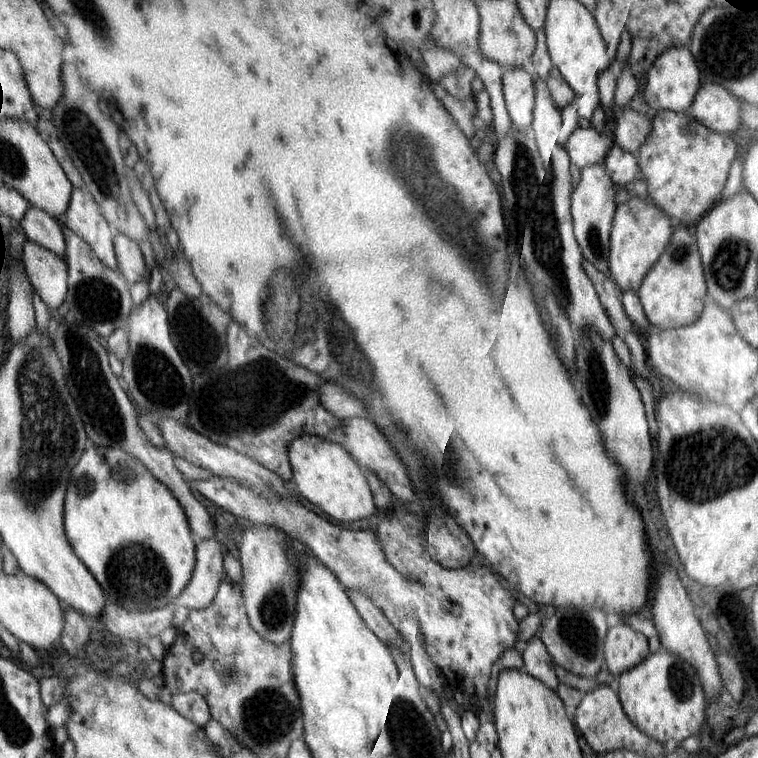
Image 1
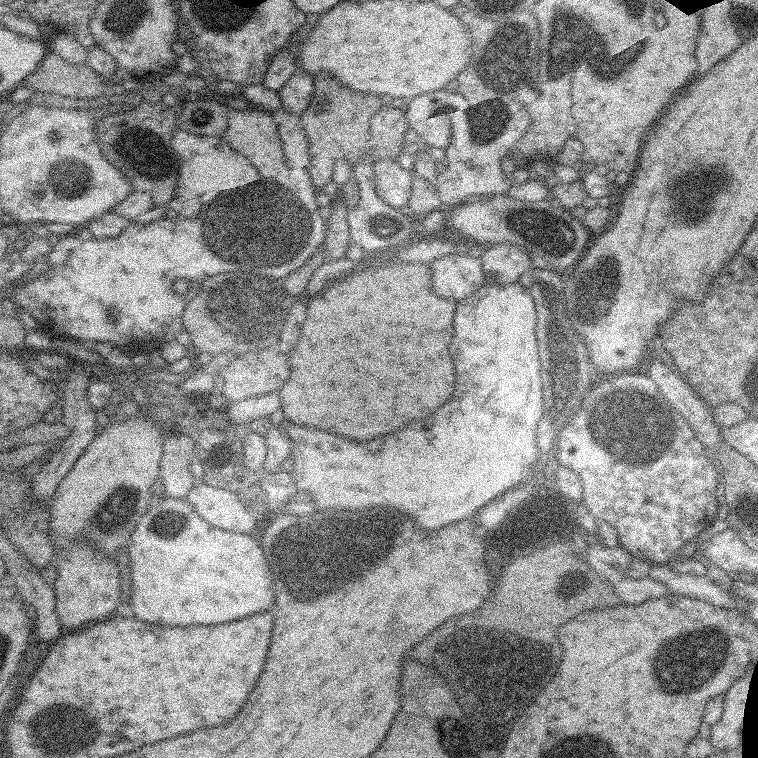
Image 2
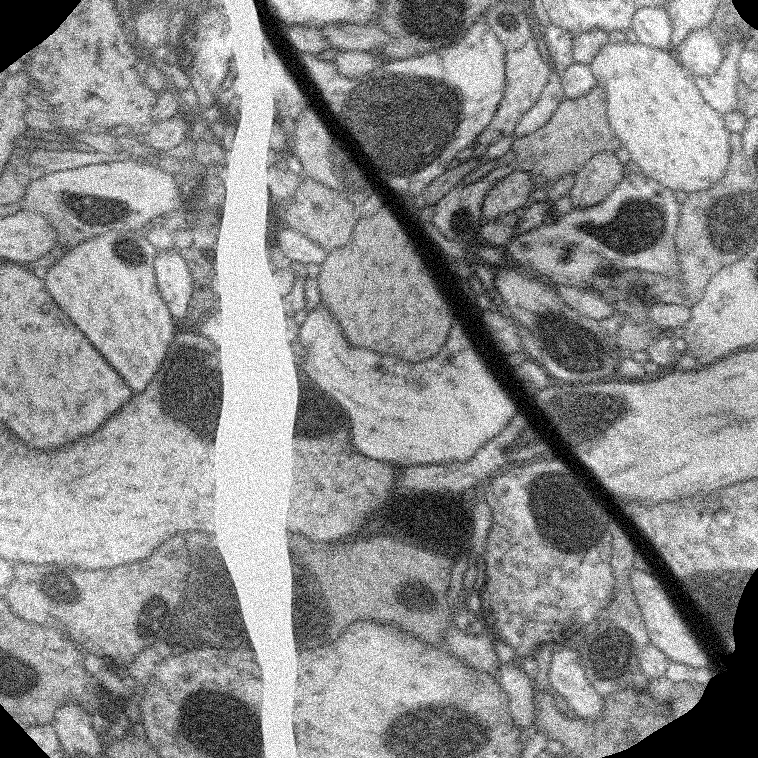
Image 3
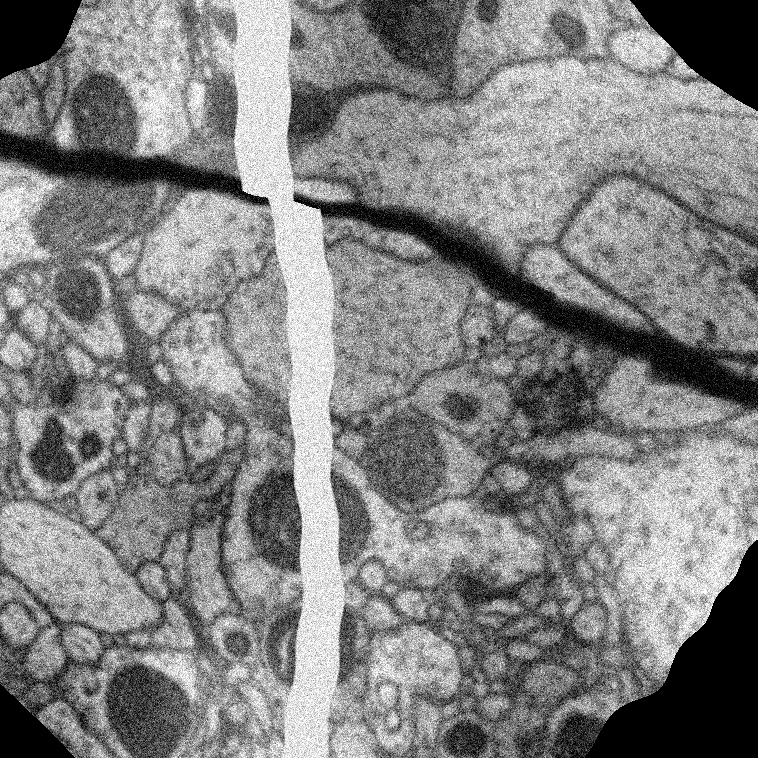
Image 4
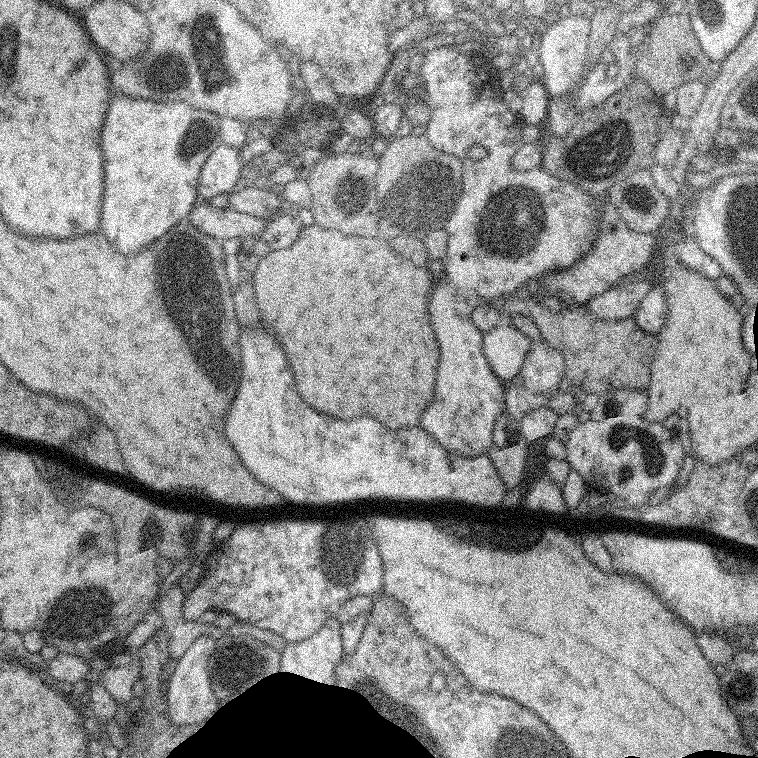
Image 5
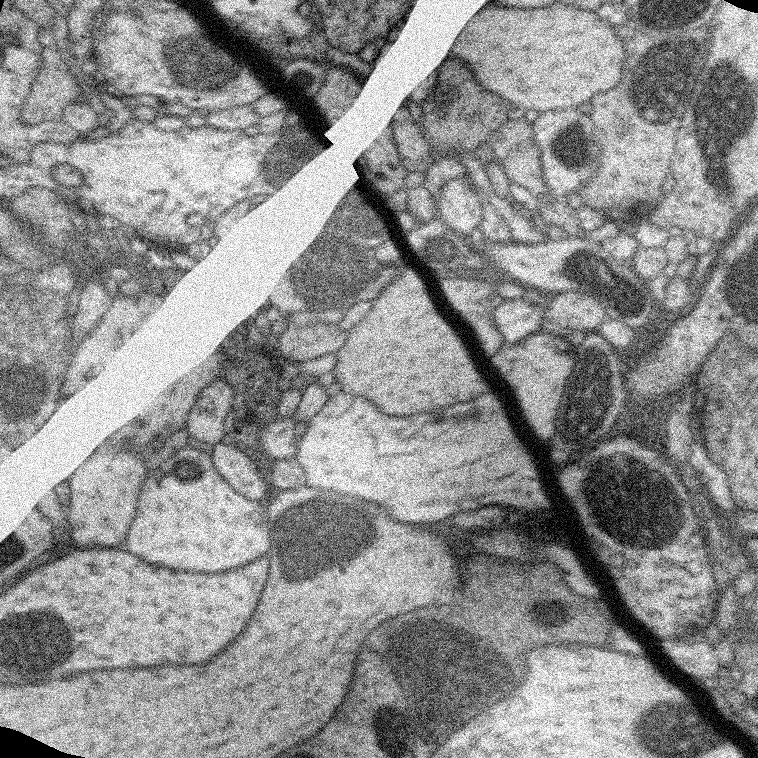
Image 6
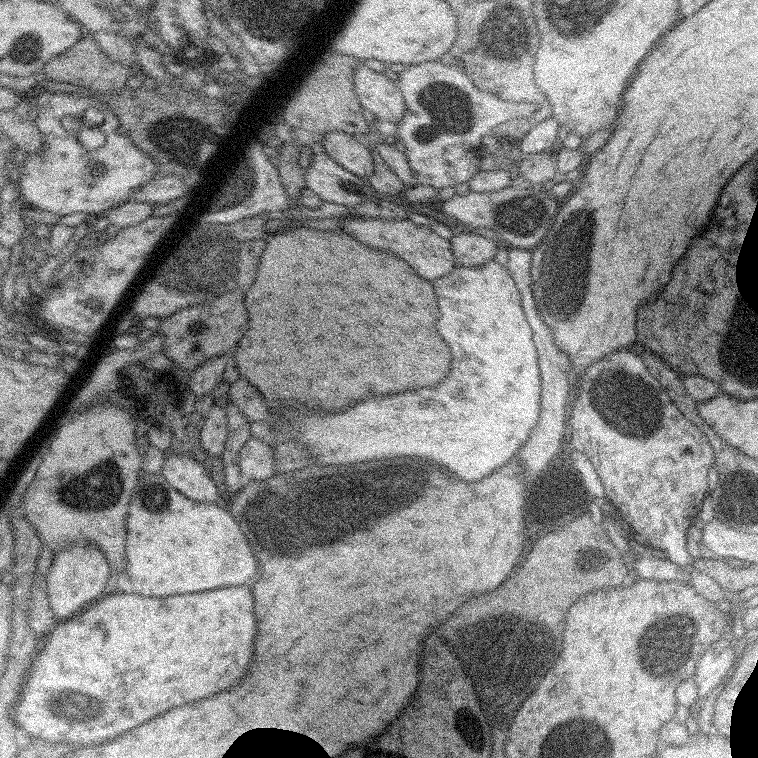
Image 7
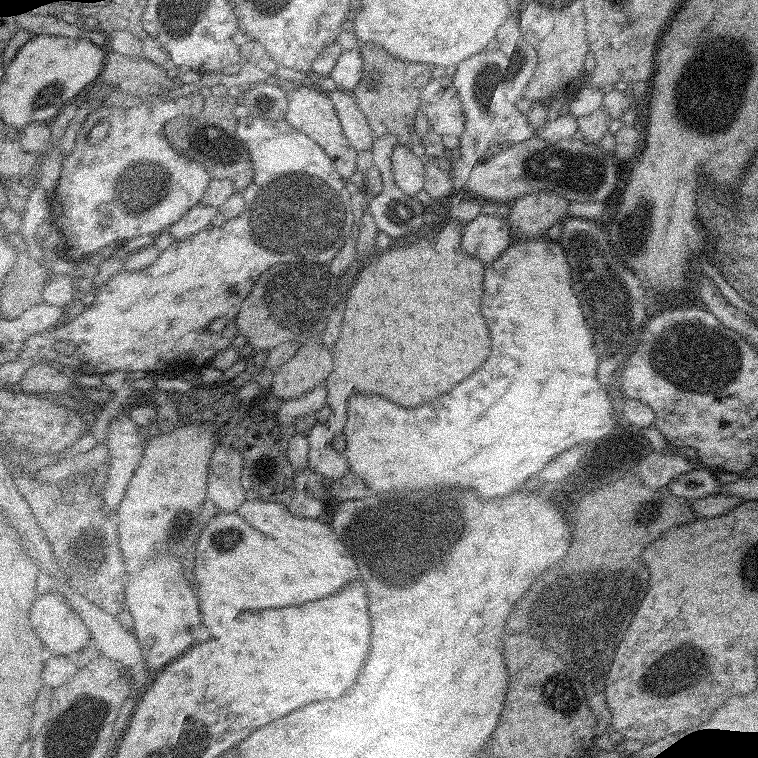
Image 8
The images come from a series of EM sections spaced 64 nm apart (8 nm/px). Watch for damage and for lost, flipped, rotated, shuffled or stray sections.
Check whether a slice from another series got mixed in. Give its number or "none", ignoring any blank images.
1

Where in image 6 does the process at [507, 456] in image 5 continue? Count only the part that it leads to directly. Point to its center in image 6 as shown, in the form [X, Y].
[567, 314]

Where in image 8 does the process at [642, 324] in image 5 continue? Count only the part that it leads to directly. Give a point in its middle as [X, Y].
[349, 72]

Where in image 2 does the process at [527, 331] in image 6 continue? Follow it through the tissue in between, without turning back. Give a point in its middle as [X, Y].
[457, 277]

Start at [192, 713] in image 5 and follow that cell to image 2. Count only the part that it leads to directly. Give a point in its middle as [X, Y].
[725, 550]

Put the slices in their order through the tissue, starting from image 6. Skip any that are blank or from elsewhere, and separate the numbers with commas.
6, 8, 2, 3, 7, 4, 5

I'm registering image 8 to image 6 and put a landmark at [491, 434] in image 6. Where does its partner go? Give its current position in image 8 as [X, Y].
[509, 401]

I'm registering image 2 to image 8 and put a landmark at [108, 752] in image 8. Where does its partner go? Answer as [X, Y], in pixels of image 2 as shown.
[8, 685]

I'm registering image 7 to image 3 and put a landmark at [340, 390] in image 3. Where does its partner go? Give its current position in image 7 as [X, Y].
[374, 452]

